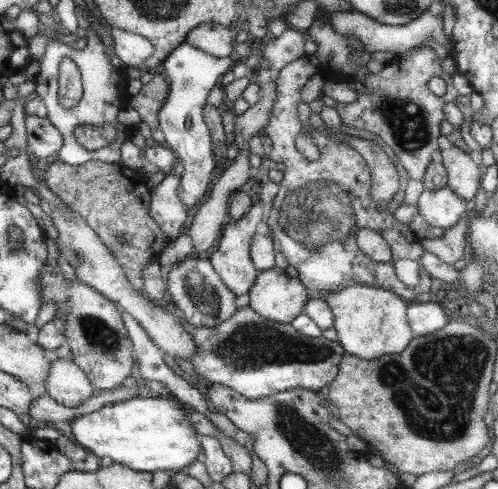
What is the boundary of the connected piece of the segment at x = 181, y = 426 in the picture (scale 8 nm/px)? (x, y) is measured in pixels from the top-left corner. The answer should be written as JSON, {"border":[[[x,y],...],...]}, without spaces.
{"border":[[[157,395],[149,397],[133,397],[104,404],[95,412],[84,414],[70,419],[70,427],[63,429],[69,432],[69,436],[75,440],[81,448],[98,456],[104,463],[115,463],[130,467],[144,473],[152,473],[155,470],[177,470],[187,466],[201,449],[201,441],[191,424],[186,420],[187,409],[181,402],[174,399],[162,399]]]}

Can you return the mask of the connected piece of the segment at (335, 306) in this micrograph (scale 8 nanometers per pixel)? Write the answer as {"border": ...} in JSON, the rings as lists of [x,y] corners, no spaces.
{"border":[[[354,283],[339,292],[312,291],[312,298],[325,300],[333,311],[337,341],[343,345],[347,354],[371,360],[386,354],[399,354],[413,340],[415,334],[406,320],[409,302],[399,298],[394,292],[366,283]]]}

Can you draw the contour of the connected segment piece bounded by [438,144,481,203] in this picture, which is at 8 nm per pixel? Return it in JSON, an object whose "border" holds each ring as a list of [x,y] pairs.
{"border":[[[455,145],[439,151],[438,159],[446,172],[446,186],[466,203],[473,201],[481,178],[479,166]]]}

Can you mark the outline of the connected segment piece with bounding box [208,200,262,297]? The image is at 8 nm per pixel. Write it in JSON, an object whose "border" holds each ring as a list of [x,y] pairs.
{"border":[[[260,200],[253,203],[240,220],[232,221],[228,219],[225,222],[219,236],[218,247],[208,257],[210,265],[214,266],[215,274],[219,275],[227,290],[230,290],[236,297],[245,294],[245,292],[249,293],[254,281],[257,280],[259,270],[250,258],[250,242],[252,236],[256,233],[255,226],[261,222],[261,203]]]}

